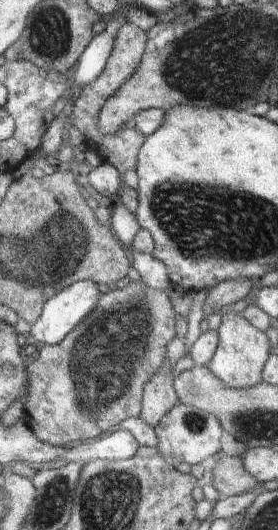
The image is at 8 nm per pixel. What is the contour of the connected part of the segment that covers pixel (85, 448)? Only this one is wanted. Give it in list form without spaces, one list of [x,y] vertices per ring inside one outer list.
[[[120,429],[112,430],[106,437],[96,441],[85,440],[72,449],[64,449],[61,458],[66,462],[92,462],[95,460],[126,460],[132,458],[139,449],[138,441],[132,433]]]

